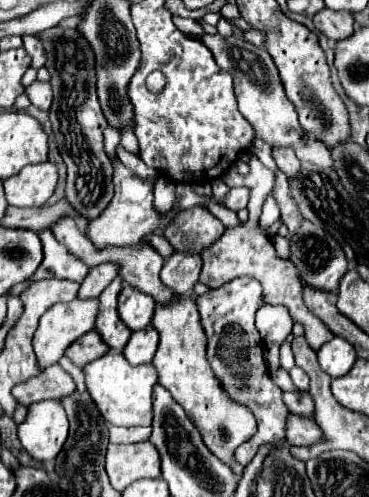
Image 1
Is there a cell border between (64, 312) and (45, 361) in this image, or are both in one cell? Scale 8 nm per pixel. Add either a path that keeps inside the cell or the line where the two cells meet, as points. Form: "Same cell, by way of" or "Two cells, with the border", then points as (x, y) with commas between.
Same cell, by way of (55, 335)

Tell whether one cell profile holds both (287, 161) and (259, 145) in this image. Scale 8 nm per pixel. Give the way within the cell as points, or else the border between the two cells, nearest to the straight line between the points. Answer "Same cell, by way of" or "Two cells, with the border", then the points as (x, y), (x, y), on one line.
Two cells, with the border (273, 148), (272, 155), (274, 156), (274, 159), (279, 167), (279, 170)

